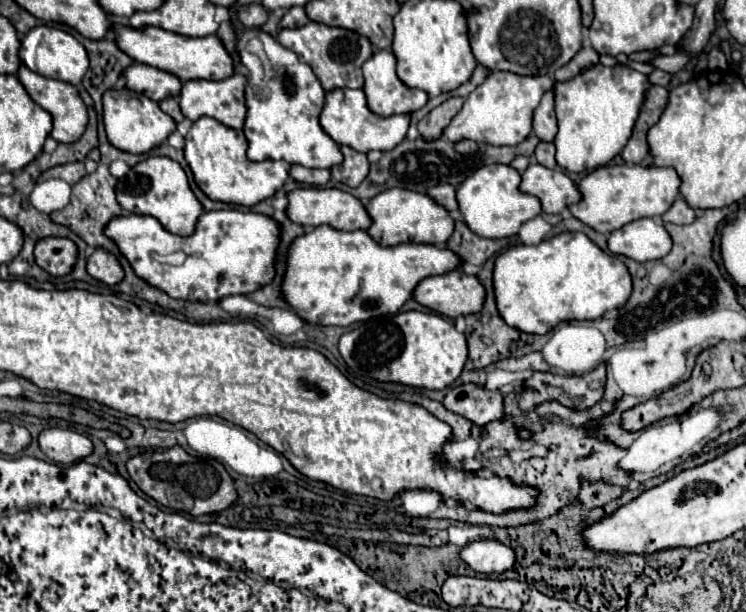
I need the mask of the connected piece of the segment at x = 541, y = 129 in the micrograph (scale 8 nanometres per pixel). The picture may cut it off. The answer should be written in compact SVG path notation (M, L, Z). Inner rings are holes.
M545 92L533 114L533 132L543 142L553 142L557 136L557 118L553 110L553 92Z

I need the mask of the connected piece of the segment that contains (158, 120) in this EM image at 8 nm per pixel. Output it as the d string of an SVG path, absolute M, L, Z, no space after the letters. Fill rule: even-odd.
M127 88L107 90L103 94L103 124L111 144L131 154L145 154L157 148L175 130L175 120L167 116L155 100L143 94L133 94Z

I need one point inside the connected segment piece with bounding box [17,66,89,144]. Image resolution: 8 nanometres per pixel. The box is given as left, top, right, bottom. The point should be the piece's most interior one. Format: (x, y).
(62, 100)

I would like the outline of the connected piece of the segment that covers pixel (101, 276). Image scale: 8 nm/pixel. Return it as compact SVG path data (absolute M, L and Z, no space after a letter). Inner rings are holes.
M97 248L89 256L89 260L87 260L87 272L93 278L97 278L97 280L101 280L101 282L105 282L109 286L121 282L123 276L125 276L125 272L123 272L119 260L115 258L115 254L111 254L111 252L103 250L103 248Z

